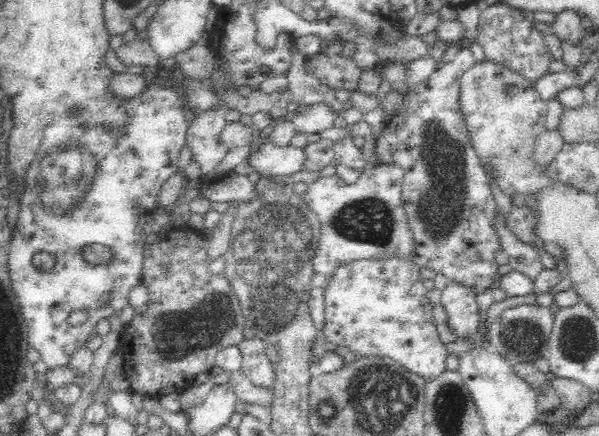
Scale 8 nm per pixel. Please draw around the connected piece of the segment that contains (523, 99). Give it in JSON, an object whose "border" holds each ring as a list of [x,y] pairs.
{"border":[[[490,61],[475,63],[471,68],[461,76],[461,111],[468,124],[469,133],[471,133],[471,141],[475,144],[479,157],[483,160],[483,166],[487,170],[489,166],[497,166],[497,172],[494,176],[499,176],[499,180],[495,180],[495,184],[508,196],[512,198],[524,198],[527,194],[536,196],[536,194],[547,185],[554,182],[552,178],[546,175],[545,168],[539,168],[533,161],[531,149],[534,138],[545,131],[545,119],[547,113],[547,103],[543,102],[536,91],[536,87],[527,82],[522,76],[515,72],[511,72]]]}

